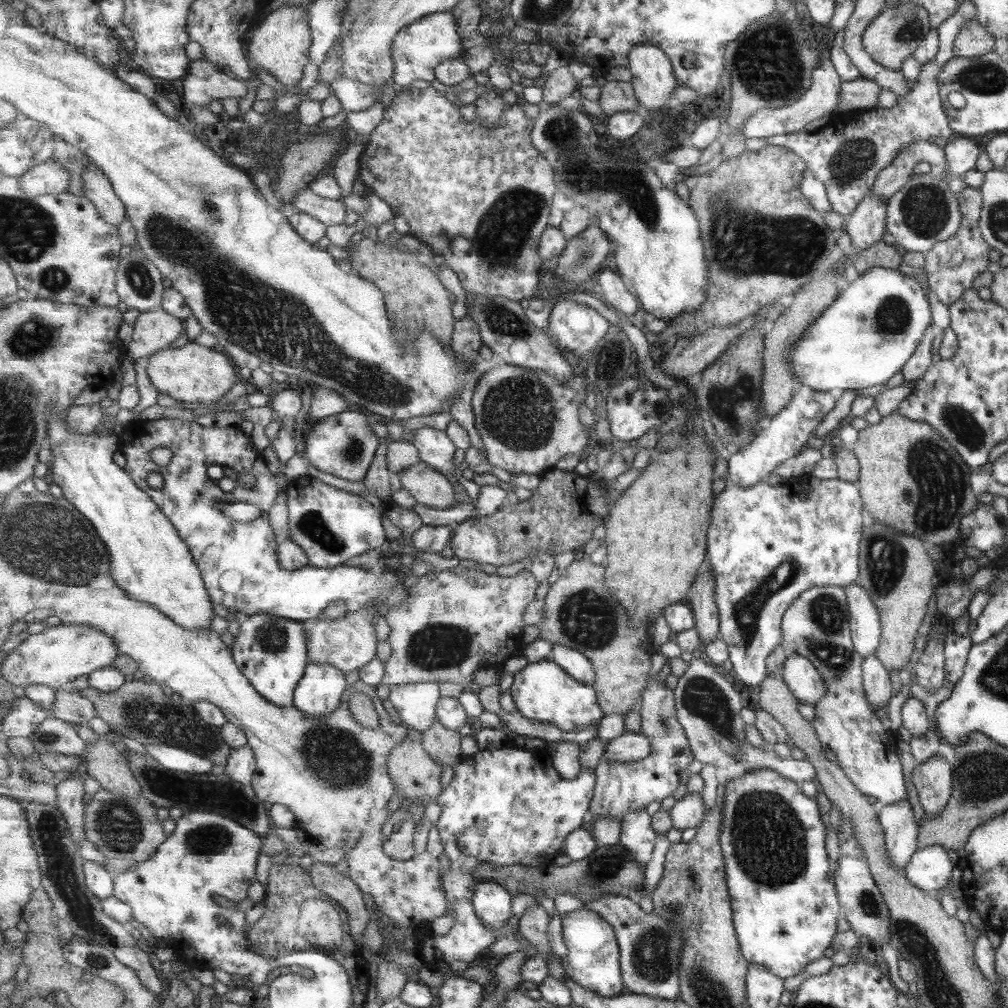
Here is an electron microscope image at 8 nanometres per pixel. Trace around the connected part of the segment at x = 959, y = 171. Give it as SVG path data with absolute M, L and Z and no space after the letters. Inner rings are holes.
M954 136L942 148L946 155L948 170L960 177L976 165L981 145L973 143L965 136Z

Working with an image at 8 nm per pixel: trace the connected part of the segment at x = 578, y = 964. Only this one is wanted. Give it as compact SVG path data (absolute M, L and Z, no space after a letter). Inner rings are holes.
M579 908L562 918L563 941L568 954L562 958L562 968L569 978L588 990L605 997L619 996L626 992L622 979L620 945L611 923L598 912Z

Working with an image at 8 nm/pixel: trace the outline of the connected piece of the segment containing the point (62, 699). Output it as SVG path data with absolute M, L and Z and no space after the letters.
M60 688L56 691L56 704L51 716L73 725L87 724L88 720L98 716L95 703L85 698L78 690Z

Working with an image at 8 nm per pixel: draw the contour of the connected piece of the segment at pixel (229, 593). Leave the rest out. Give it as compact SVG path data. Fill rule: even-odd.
M141 419L127 423L119 436L120 452L126 458L124 470L162 508L162 512L190 546L214 604L225 606L240 618L270 614L304 621L321 618L323 610L338 600L345 602L348 610L377 607L383 616L407 602L407 596L411 594L408 584L388 571L373 574L363 567L346 564L330 569L309 564L294 571L281 566L280 543L269 518L270 511L277 503L279 482L273 472L265 469L262 454L255 450L255 438L251 438L251 433L247 434L243 426L207 427L189 420ZM155 448L171 451L172 459L167 466L159 466L153 462L153 458L149 458ZM211 465L234 469L237 474L251 474L257 478L255 487L247 489L245 485L237 483L233 491L225 493L218 488L217 481L207 476L207 468ZM152 472L163 478L162 488L151 488L147 482ZM217 500L247 502L259 506L263 515L251 523L233 521L215 507Z

